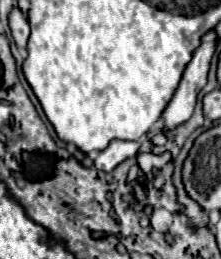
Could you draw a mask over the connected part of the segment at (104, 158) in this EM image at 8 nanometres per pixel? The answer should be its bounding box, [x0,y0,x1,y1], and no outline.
[95,140,139,172]

